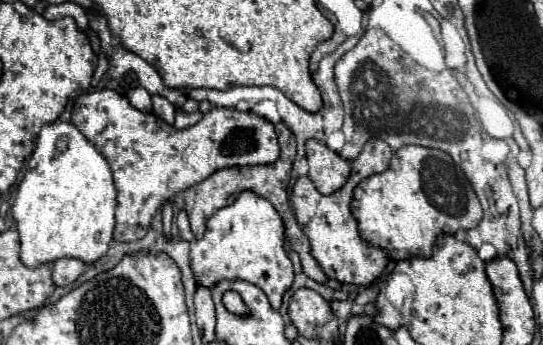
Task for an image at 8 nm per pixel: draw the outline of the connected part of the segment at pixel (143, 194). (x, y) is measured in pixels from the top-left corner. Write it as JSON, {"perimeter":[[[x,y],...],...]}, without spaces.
{"perimeter":[[[102,89],[102,91],[90,91],[84,93],[76,99],[74,111],[72,111],[72,123],[80,129],[80,133],[96,147],[96,151],[108,161],[112,175],[114,175],[114,185],[116,185],[116,229],[114,229],[114,239],[116,241],[138,241],[142,239],[152,223],[152,217],[156,211],[172,199],[176,193],[186,191],[188,187],[204,181],[210,177],[210,173],[234,165],[264,165],[264,163],[274,163],[280,155],[278,151],[278,139],[274,125],[256,115],[254,111],[236,111],[236,109],[226,109],[226,107],[214,107],[210,113],[206,113],[196,125],[176,131],[172,129],[166,121],[156,117],[154,113],[142,113],[136,111],[128,99],[116,91]]]}

